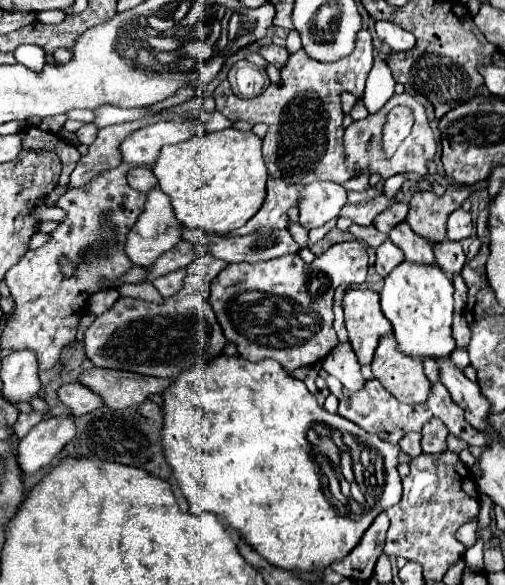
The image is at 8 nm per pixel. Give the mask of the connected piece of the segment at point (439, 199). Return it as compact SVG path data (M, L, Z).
M486 180L477 182L473 187L448 188L442 196L436 196L430 190L414 192L410 198L410 210L406 222L410 228L426 238L428 242L440 242L446 240L446 220L448 216L462 206L474 191L487 189Z

